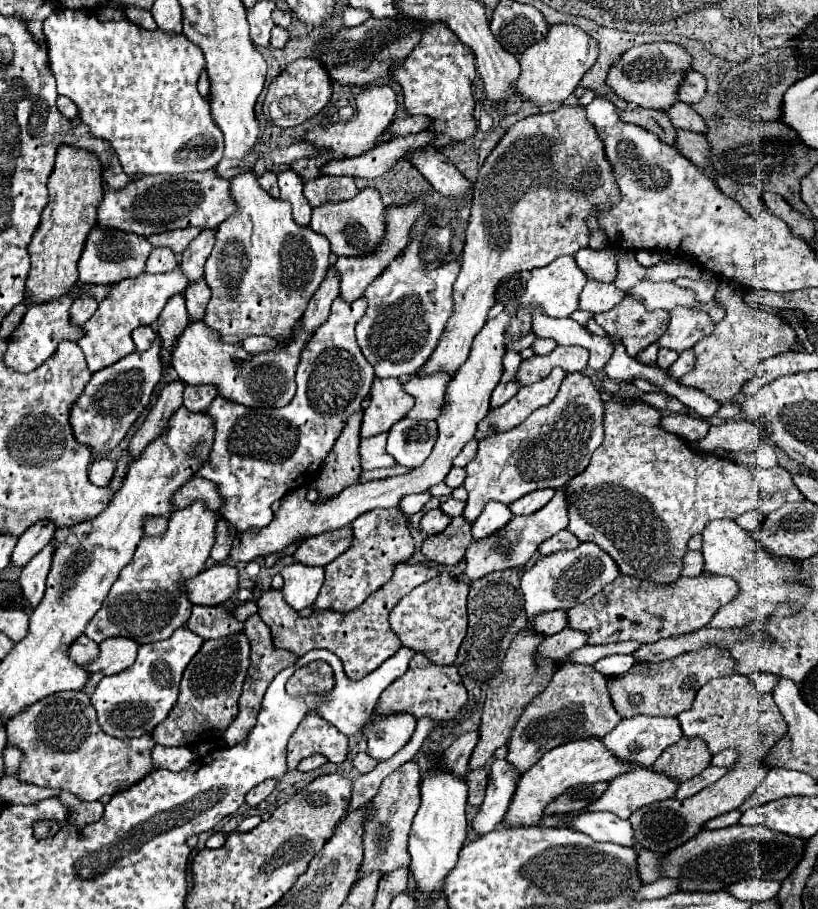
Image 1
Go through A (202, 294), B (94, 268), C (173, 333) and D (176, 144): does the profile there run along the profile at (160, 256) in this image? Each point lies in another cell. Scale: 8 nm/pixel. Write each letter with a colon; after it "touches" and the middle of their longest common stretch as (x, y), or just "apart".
A: apart
B: touches (147, 259)
C: apart
D: apart

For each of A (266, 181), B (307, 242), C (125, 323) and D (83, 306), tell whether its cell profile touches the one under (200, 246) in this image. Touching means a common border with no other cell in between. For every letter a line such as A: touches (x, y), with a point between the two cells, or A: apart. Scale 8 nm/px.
A: apart
B: touches (209, 254)
C: touches (183, 275)
D: apart

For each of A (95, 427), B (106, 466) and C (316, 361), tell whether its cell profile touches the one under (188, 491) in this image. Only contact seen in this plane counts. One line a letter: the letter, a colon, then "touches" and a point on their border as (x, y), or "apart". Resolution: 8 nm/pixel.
A: apart
B: apart
C: touches (216, 488)

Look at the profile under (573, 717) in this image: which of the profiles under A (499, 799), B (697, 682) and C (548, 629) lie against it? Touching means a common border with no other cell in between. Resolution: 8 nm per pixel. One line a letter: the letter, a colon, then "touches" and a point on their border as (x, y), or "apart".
A: touches (512, 767)
B: touches (610, 699)
C: apart

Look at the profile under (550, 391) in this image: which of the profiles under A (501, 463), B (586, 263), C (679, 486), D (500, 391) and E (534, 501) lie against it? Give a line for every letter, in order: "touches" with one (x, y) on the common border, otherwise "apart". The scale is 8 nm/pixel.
A: touches (529, 414)
B: apart
C: apart
D: touches (507, 400)
E: apart

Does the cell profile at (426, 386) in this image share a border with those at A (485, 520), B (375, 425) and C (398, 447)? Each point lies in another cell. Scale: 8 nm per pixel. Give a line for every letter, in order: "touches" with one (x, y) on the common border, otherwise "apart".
A: apart
B: touches (408, 394)
C: touches (421, 418)

